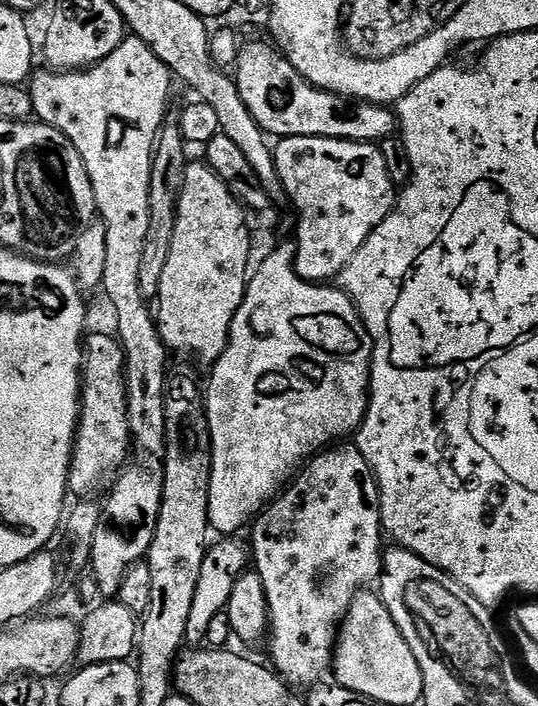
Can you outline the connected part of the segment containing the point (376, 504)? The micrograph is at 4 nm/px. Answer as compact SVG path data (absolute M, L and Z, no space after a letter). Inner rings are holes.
M332 446L321 451L303 465L302 471L283 489L279 498L273 499L272 503L256 517L251 525L252 548L250 544L250 556L254 561L254 570L262 578L262 586L266 590L266 602L268 603L268 618L270 621L270 641L272 640L271 667L279 672L281 677L289 685L308 684L312 686L324 671L331 669L334 664L334 649L336 647L337 629L341 625L344 613L354 602L355 596L375 585L379 581L380 574L384 570L384 552L380 548L380 536L382 540L382 525L380 522L380 488L376 485L376 475L372 467L366 462L366 458L355 446L340 448L344 446Z

